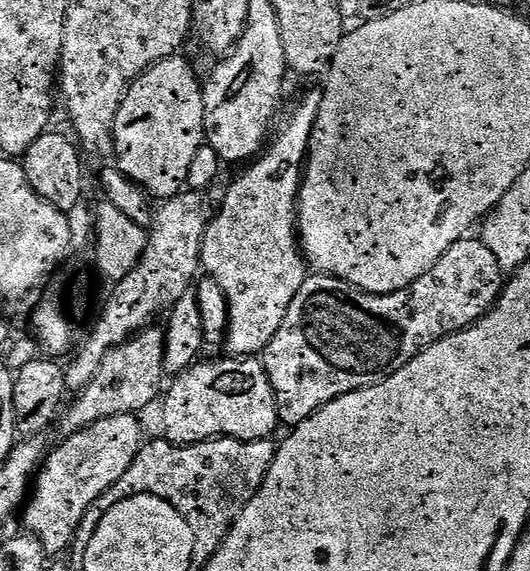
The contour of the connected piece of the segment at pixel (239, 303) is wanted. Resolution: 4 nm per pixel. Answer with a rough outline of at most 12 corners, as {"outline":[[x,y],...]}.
{"outline":[[323,89],[211,215],[227,353],[263,355],[306,280],[298,199]]}

